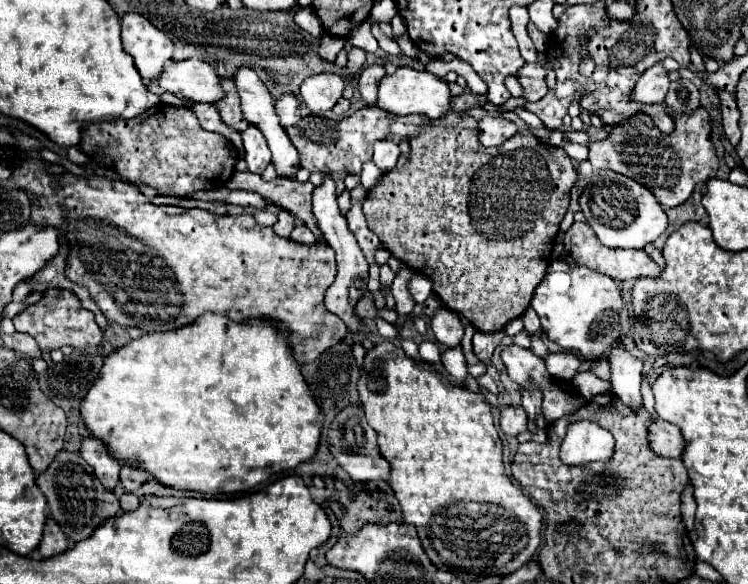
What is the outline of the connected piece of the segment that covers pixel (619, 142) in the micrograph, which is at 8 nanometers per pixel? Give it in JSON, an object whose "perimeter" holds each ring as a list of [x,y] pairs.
{"perimeter":[[[705,107],[697,109],[693,117],[675,117],[675,135],[663,135],[651,117],[637,113],[627,121],[611,127],[605,139],[589,143],[589,161],[595,171],[611,169],[615,173],[627,175],[641,185],[645,185],[661,205],[677,207],[689,199],[697,183],[703,183],[717,175],[719,157],[711,139],[711,119]]]}

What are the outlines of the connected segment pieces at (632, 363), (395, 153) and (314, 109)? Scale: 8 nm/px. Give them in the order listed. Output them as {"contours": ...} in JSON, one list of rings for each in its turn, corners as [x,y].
{"contours":[[[[613,349],[609,353],[611,363],[611,385],[613,393],[625,401],[631,409],[643,407],[643,395],[641,395],[643,362],[633,357],[625,349]]],[[[377,141],[375,153],[373,153],[373,163],[383,173],[389,173],[391,169],[395,169],[399,155],[401,155],[401,151],[399,151],[397,143],[393,143],[393,141]]],[[[319,73],[301,83],[301,99],[313,115],[329,111],[343,95],[343,79],[335,73]]]]}

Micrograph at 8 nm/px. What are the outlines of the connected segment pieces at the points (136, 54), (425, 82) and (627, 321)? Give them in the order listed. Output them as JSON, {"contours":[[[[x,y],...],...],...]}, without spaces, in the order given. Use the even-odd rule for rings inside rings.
{"contours":[[[[139,13],[123,15],[121,37],[143,79],[155,79],[173,57],[173,41]]],[[[399,67],[393,75],[385,75],[379,83],[379,97],[377,105],[389,113],[395,115],[411,115],[411,113],[421,113],[431,119],[439,119],[449,113],[449,87],[443,79],[427,73],[427,71],[417,71],[411,67]]],[[[561,259],[551,261],[545,279],[535,289],[531,307],[537,311],[547,337],[563,349],[577,351],[583,361],[603,357],[609,349],[621,345],[623,333],[633,329],[633,317],[615,279],[585,267],[571,269]]]]}

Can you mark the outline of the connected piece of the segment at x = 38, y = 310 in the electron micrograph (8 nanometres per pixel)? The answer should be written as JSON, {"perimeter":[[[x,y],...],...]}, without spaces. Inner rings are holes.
{"perimeter":[[[47,289],[39,303],[27,305],[19,315],[13,317],[13,325],[17,331],[35,337],[35,341],[43,351],[61,349],[65,345],[71,345],[75,349],[87,349],[97,347],[103,341],[103,331],[95,323],[93,313],[83,309],[79,305],[77,295],[69,289]]]}

